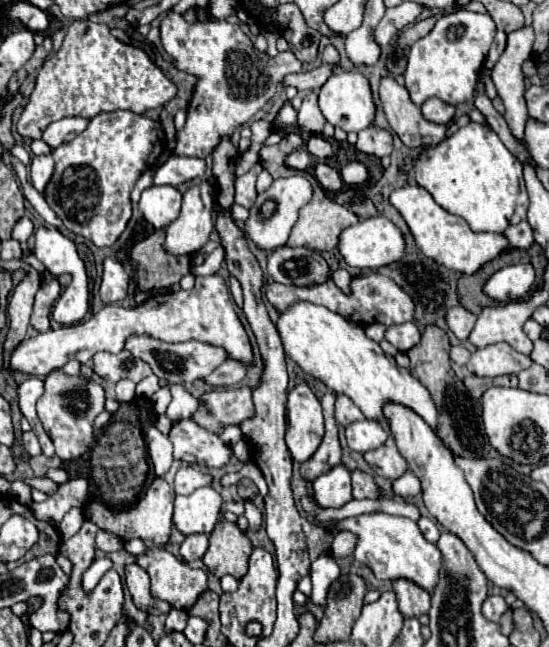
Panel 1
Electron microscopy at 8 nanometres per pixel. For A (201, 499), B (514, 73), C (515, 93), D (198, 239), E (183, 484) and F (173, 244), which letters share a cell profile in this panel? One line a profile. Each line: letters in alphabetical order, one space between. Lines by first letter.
A
B C
D F
E

